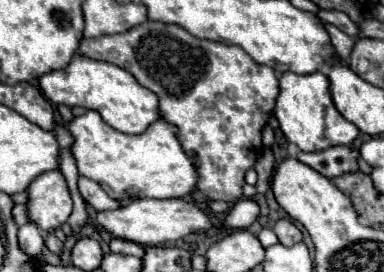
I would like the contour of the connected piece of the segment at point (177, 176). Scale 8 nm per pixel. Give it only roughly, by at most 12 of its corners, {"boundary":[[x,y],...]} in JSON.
{"boundary":[[88,110],[66,124],[78,174],[108,196],[196,194],[176,128],[124,134]]}

